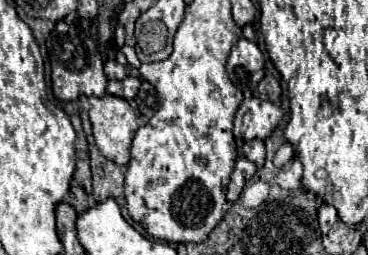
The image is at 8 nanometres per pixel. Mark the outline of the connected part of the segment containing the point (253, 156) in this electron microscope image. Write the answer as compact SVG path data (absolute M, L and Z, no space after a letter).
M246 140L244 148L242 148L242 154L248 160L252 160L257 168L261 168L266 158L265 144L262 140Z

